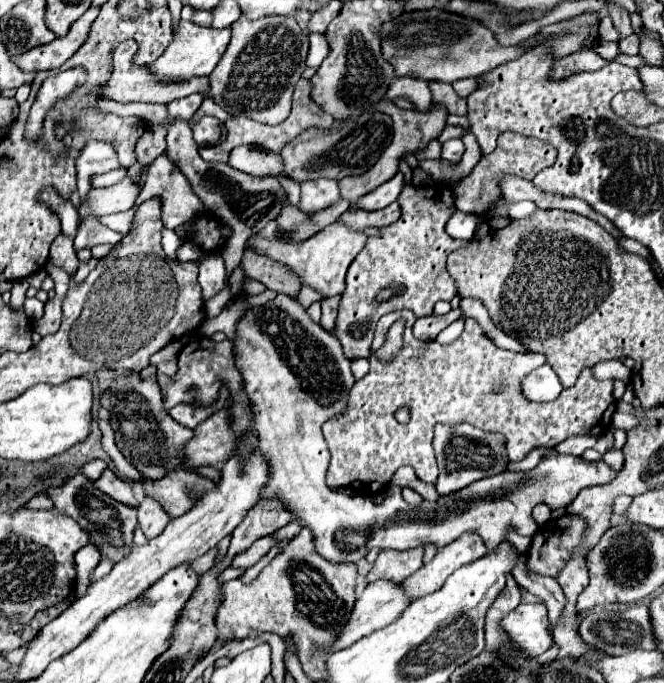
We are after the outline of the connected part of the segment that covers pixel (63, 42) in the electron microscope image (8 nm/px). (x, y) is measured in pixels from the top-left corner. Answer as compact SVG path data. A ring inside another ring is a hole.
M88 9L64 37L56 37L54 41L46 45L38 45L26 53L14 55L12 61L20 67L24 73L38 73L48 69L58 69L64 61L68 61L84 43L90 23L96 19L98 9Z

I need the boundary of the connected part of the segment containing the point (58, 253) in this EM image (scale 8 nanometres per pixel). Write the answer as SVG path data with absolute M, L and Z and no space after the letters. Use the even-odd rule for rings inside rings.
M60 235L56 237L56 243L50 247L50 263L64 269L68 275L76 273L80 261L74 253L74 247L72 247L72 239Z

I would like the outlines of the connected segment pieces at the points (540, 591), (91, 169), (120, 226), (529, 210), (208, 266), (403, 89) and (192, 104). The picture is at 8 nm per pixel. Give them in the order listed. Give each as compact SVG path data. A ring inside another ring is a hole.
M522 555L522 561L520 561L518 569L514 569L514 573L512 573L514 579L516 579L516 583L520 587L524 587L526 591L530 591L532 595L540 597L548 605L552 627L560 625L562 611L566 607L566 595L564 595L562 587L558 585L556 579L550 579L550 577L534 577L532 573L526 573L524 559L526 559L526 555Z
M90 141L84 149L82 155L76 161L78 165L78 191L82 203L88 201L88 195L92 191L92 177L101 175L116 169L118 163L117 154L114 147L102 141Z
M130 209L128 213L118 213L118 215L108 215L108 217L100 217L100 221L122 235L128 233L130 229L130 221L132 221L132 215L134 215L134 209Z
M522 201L522 203L510 205L508 215L510 215L510 219L528 219L536 209L538 209L536 203L532 203L532 201Z
M206 257L200 261L200 277L204 301L216 297L226 287L226 267L222 257Z
M404 75L392 81L392 87L386 92L386 97L393 100L396 97L406 97L410 103L414 101L418 111L430 111L432 107L432 93L428 87L428 81L414 77L414 75Z
M192 93L188 97L182 97L182 99L176 99L176 101L168 103L168 117L166 117L166 121L172 121L176 117L190 121L190 117L196 113L196 109L200 107L202 101L204 101L204 97L200 93Z

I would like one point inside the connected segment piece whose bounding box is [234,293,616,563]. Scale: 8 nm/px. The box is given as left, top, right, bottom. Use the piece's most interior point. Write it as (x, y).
(297, 377)

